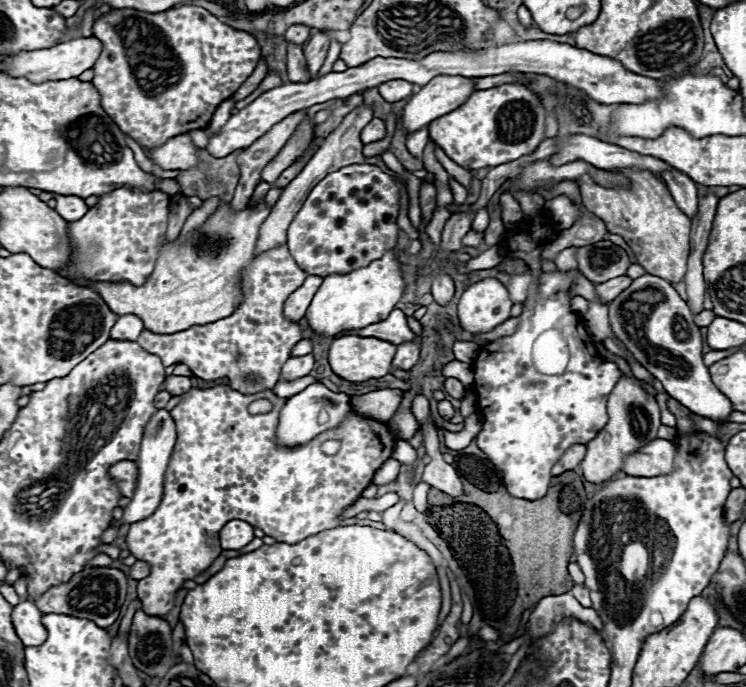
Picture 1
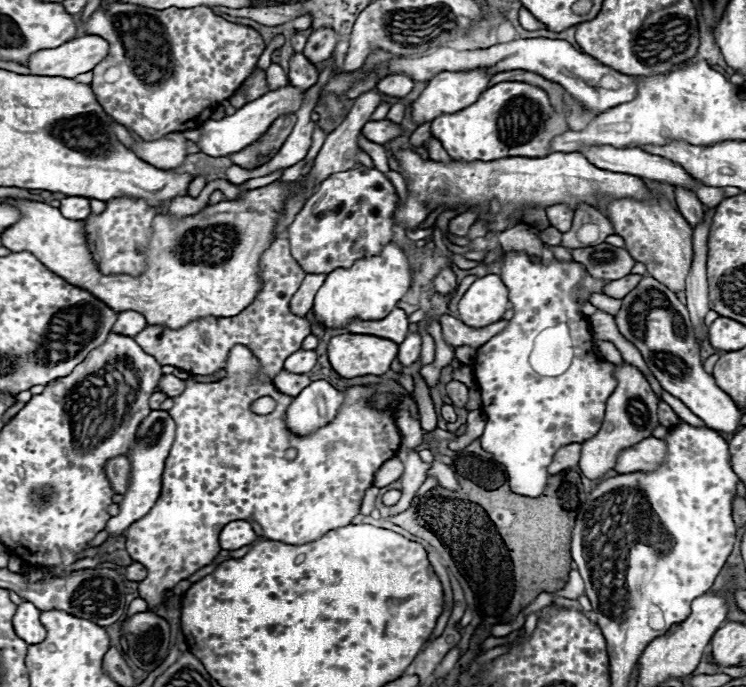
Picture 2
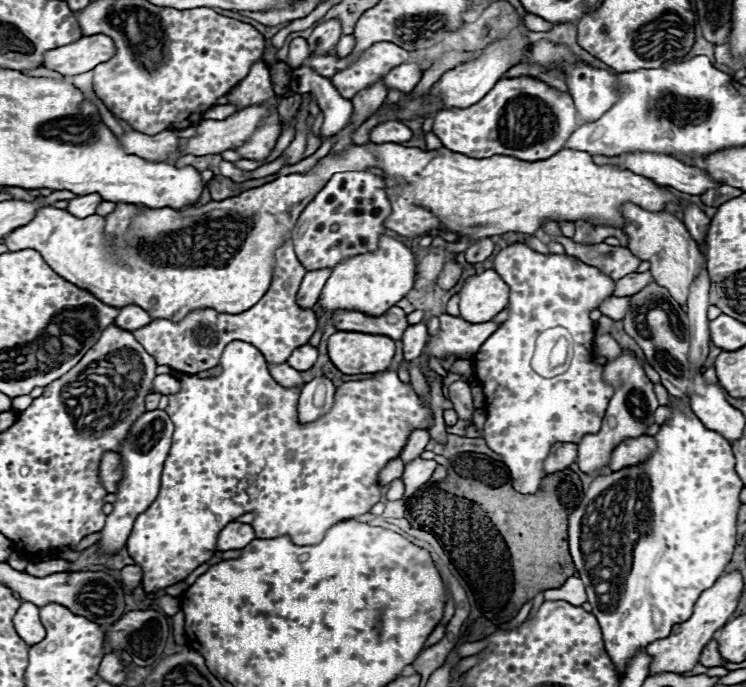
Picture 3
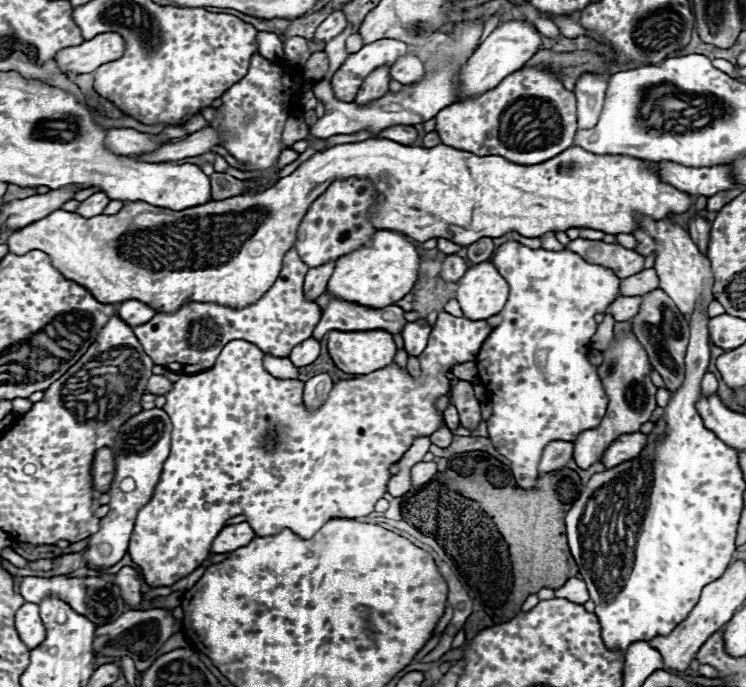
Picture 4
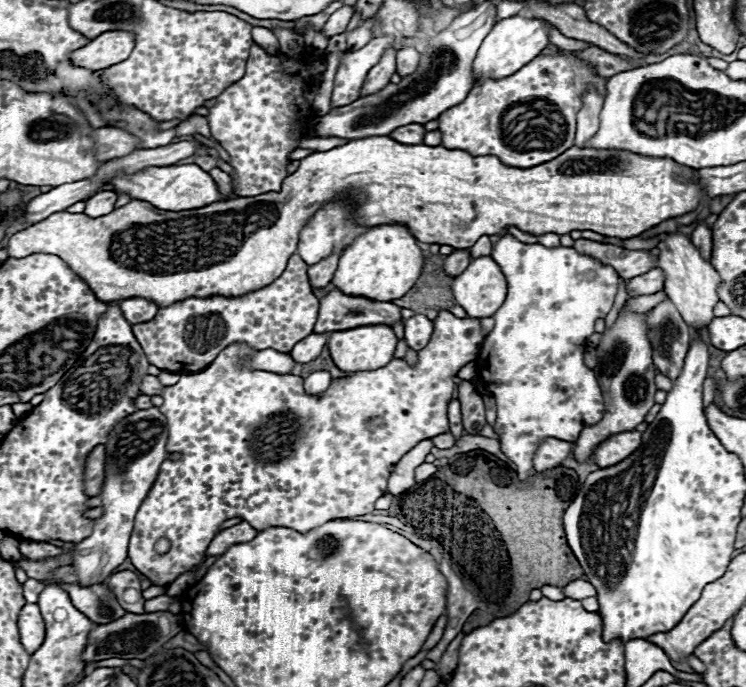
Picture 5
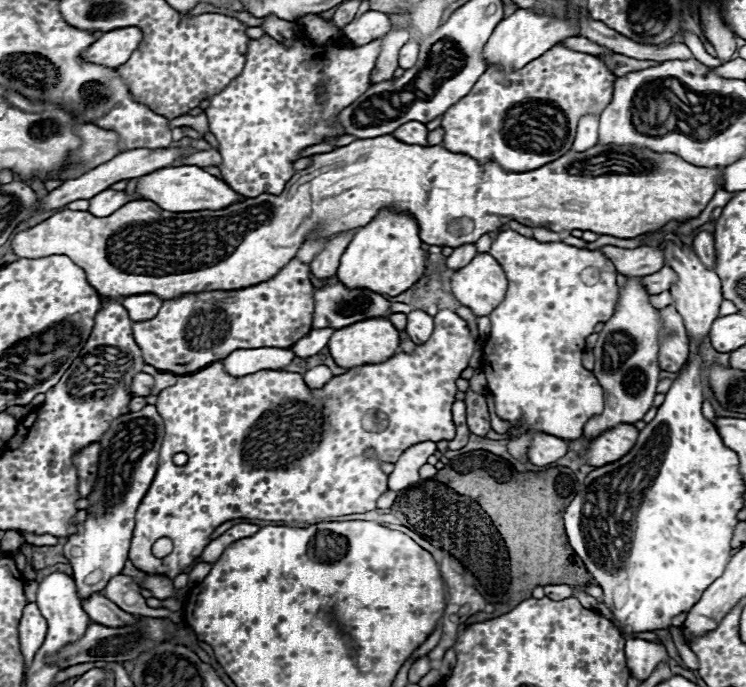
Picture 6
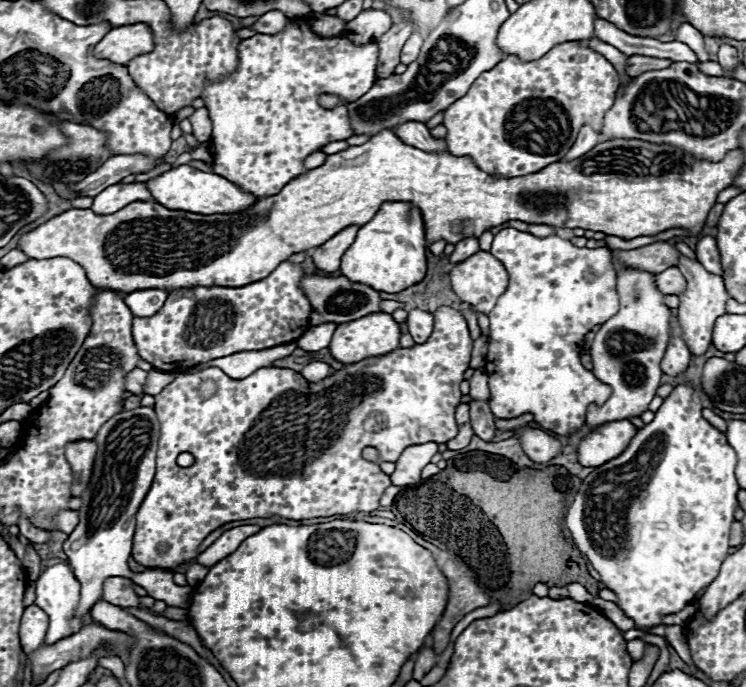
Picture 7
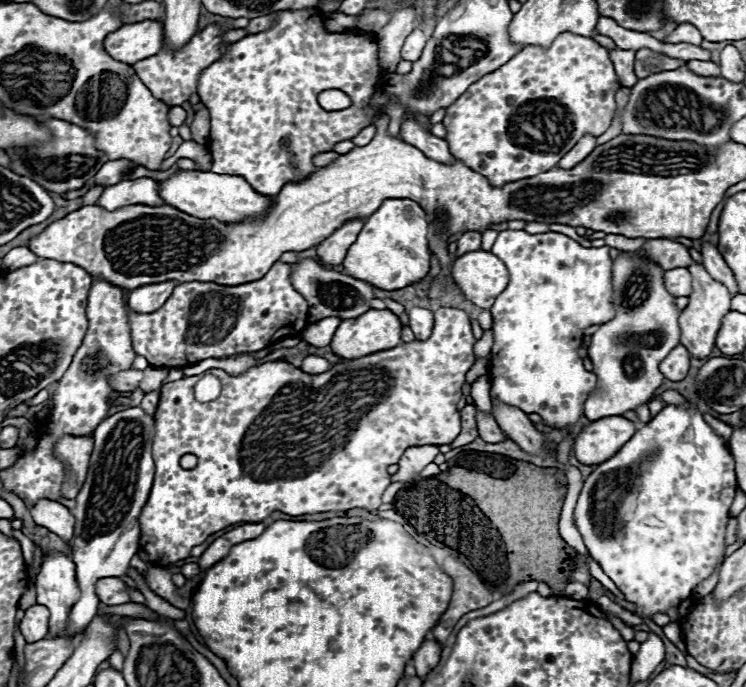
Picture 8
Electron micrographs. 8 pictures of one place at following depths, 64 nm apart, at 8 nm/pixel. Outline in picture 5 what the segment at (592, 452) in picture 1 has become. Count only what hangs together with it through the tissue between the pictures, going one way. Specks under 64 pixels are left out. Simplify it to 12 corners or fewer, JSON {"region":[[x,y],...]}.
{"region":[[646,312],[602,332],[594,368],[606,412],[574,456],[634,430],[654,406]]}

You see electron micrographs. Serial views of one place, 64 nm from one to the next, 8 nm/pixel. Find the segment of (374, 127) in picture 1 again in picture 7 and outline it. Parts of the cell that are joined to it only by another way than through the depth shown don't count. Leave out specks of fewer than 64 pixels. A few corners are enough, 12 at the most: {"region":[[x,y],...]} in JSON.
{"region":[[408,120],[396,136],[424,152],[446,152],[424,122]]}

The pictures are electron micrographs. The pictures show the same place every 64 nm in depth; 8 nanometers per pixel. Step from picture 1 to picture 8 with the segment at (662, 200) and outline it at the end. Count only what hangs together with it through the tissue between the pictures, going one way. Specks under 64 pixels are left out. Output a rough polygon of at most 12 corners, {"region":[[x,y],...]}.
{"region":[[702,264],[688,266],[694,282],[680,314],[682,344],[708,358],[730,292]]}

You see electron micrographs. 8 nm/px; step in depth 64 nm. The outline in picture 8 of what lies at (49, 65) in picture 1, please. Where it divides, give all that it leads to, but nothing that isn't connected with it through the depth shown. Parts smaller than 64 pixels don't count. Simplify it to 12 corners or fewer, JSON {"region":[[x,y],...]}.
{"region":[[162,22],[124,24],[104,48],[126,64],[162,48]]}

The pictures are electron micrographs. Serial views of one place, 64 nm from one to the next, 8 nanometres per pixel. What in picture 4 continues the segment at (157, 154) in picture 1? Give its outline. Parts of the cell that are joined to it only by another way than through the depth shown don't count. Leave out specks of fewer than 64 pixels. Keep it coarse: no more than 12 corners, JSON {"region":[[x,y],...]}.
{"region":[[132,128],[106,130],[112,154],[134,156],[160,144]]}

